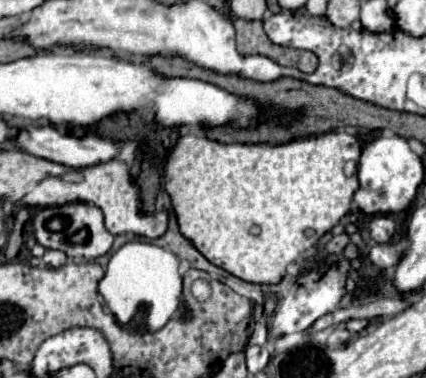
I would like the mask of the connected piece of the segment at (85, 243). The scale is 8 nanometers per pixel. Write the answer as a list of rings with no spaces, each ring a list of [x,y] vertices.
[[[83,201],[41,209],[33,219],[33,233],[45,249],[59,249],[65,251],[69,257],[81,261],[97,259],[105,255],[113,245],[113,235],[105,227],[103,211],[97,205],[83,203]]]

